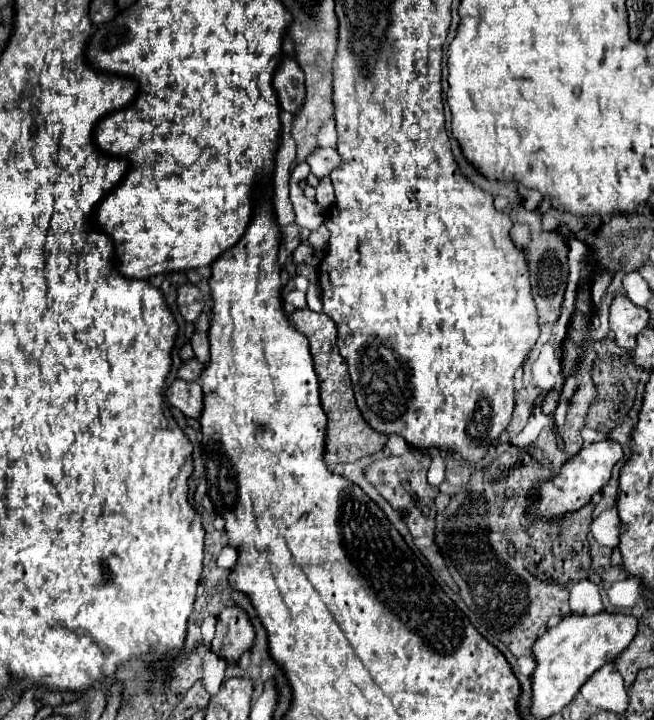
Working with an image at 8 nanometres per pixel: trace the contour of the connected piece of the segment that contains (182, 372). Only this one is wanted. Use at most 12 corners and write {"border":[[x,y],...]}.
{"border":[[196,357],[182,361],[178,377],[196,381],[204,365]]}

